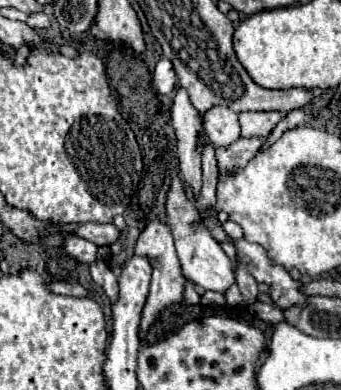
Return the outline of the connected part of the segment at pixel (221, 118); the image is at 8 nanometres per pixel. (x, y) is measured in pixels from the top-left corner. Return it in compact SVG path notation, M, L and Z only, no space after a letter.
M212 106L204 112L204 128L212 144L226 146L240 138L238 114L226 106Z

